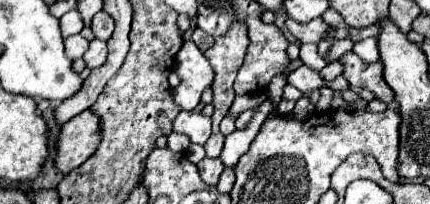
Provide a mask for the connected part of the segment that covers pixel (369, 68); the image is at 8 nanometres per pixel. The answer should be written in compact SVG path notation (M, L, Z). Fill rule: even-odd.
M345 52L341 58L343 64L343 76L347 78L349 86L353 88L365 88L373 92L381 102L391 104L393 102L393 90L383 78L383 64L365 64L361 62L355 52Z

